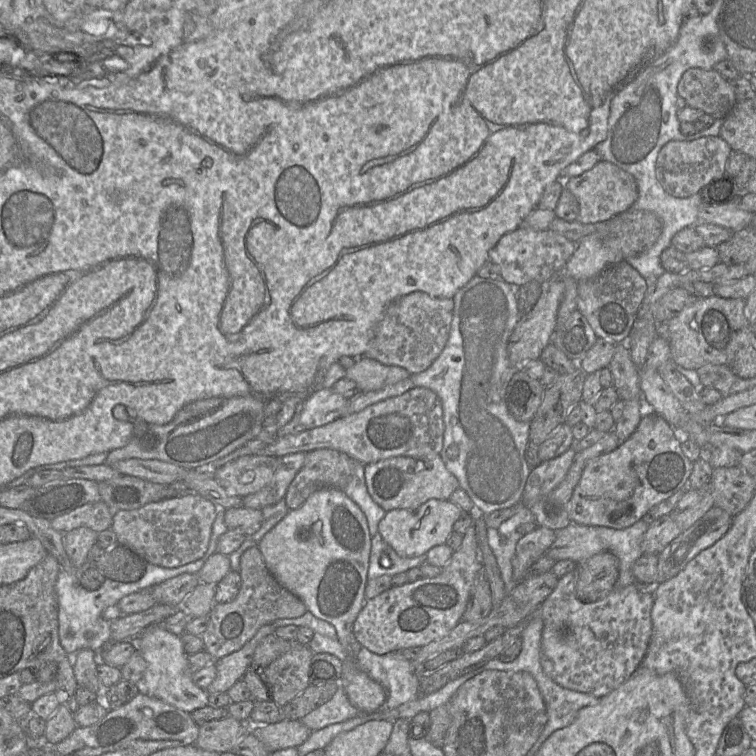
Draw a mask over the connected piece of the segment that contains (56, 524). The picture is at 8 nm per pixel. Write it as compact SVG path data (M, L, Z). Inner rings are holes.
M101 500L87 503L50 521L51 526L65 534L78 527L88 527L100 533L111 528L113 513Z

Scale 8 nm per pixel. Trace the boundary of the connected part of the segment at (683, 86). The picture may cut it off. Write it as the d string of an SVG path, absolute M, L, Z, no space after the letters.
M687 69L679 80L677 93L686 101L687 106L702 110L715 119L725 118L737 103L730 82L714 69Z

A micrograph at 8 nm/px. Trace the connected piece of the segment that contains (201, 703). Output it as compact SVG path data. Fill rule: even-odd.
M157 623L143 630L136 637L135 645L146 663L140 682L141 692L187 713L208 705L208 692L194 684L192 680L193 672L180 636L170 633Z

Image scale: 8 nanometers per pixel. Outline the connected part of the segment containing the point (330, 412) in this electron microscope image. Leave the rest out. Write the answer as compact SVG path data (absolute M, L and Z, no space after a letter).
M320 388L309 396L296 414L297 420L306 430L324 426L343 417L348 399L333 391L332 388Z

